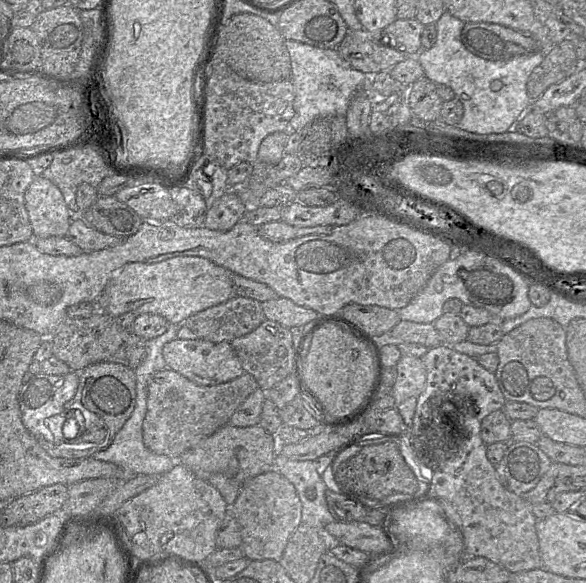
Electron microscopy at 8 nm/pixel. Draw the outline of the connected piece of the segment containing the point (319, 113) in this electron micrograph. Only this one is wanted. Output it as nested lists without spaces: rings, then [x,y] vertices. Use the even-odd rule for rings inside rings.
[[[285,40],[285,46],[294,87],[294,116],[289,123],[289,132],[301,132],[317,118],[345,117],[354,94],[368,86],[368,77],[372,76],[347,66],[337,49],[321,49],[292,40]]]

